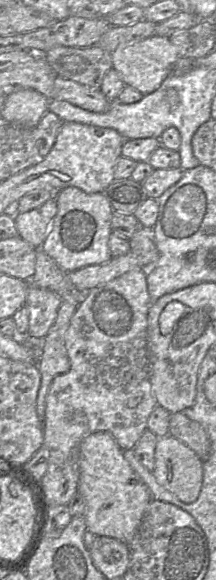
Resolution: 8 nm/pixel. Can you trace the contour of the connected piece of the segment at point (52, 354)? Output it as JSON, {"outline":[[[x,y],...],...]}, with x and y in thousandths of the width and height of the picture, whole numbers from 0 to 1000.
{"outline":[[[292,519],[255,555],[190,590],[190,616],[171,628],[190,645],[190,664],[167,688],[167,709],[190,726],[208,719],[213,683],[245,653],[324,636],[301,598],[301,576],[356,528],[361,524],[343,524],[343,521]]]}

